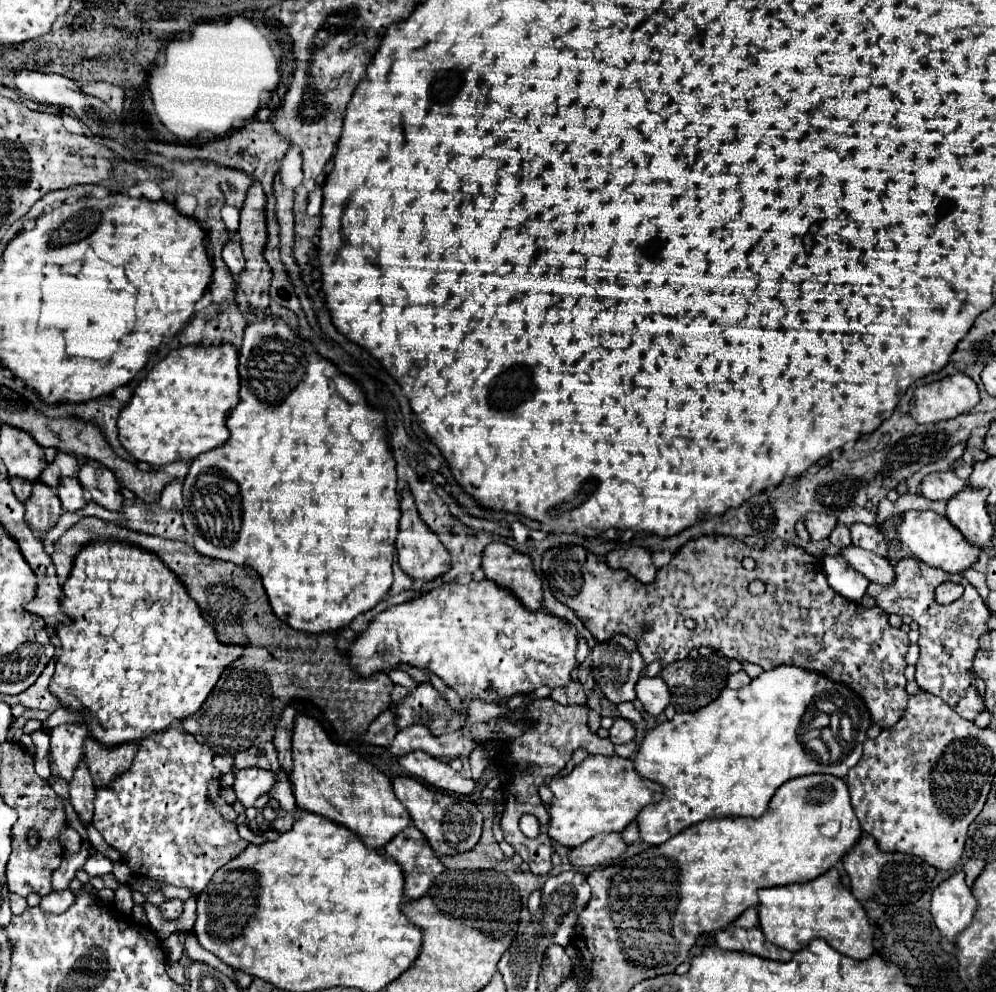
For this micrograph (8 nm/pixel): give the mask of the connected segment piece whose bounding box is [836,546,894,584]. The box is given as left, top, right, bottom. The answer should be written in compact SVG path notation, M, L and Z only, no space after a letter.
M850 546L850 548L842 548L836 556L844 558L852 568L856 568L856 572L864 574L870 582L890 584L894 580L892 564L874 552Z

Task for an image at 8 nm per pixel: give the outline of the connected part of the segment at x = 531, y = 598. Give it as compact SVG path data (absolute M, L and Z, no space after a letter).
M492 542L482 552L482 570L486 578L514 592L528 610L540 610L542 588L530 556L516 552L504 542Z

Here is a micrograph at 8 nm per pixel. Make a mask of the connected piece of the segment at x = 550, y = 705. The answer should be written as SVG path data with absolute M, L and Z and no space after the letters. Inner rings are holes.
M536 698L528 704L524 716L520 720L514 718L514 710L506 710L504 720L514 726L522 726L522 736L512 738L502 748L502 772L506 776L506 782L502 784L504 794L504 814L502 814L502 830L504 840L522 856L524 862L530 864L530 872L534 876L546 878L552 870L550 856L554 852L552 838L548 836L550 828L550 816L546 812L546 806L542 804L538 796L538 788L546 778L554 778L570 760L572 752L578 748L584 748L588 754L614 754L614 744L608 738L600 738L596 732L588 728L588 708L586 706L574 706L574 704L560 704L552 698ZM522 814L534 814L540 820L540 836L538 838L526 838L520 828L518 820Z

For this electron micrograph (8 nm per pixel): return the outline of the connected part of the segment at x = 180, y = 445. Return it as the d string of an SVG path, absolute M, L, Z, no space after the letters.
M232 344L176 348L150 370L150 374L134 390L130 402L122 408L118 418L120 442L136 460L148 462L154 468L160 468L178 460L190 462L198 454L208 452L230 438L226 418L228 418L228 412L236 408L240 400L238 392L240 392L238 350Z

